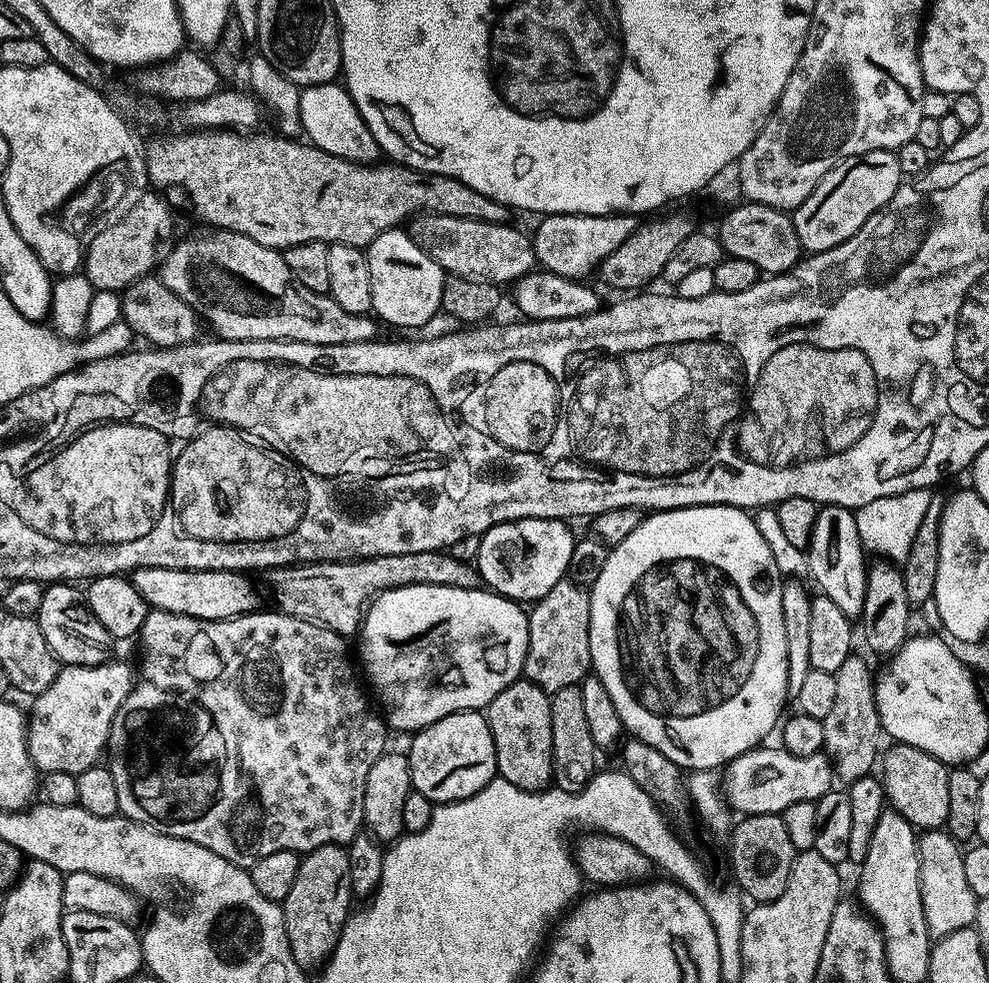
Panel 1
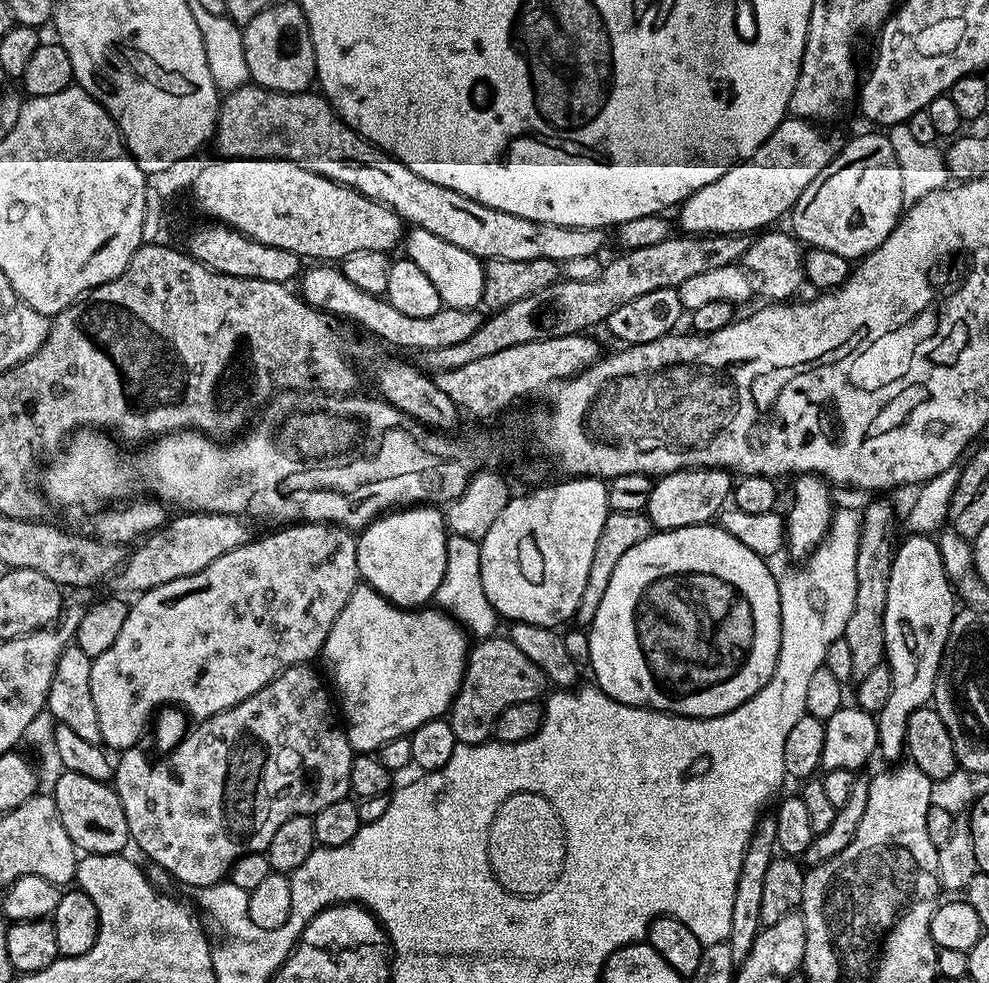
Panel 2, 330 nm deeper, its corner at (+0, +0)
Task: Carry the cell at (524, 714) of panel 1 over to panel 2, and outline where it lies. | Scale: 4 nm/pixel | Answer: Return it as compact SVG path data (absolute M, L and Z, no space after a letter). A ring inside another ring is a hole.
M495 634L481 639L471 645L468 653L468 667L464 669L464 677L460 683L458 694L454 698L452 707L447 713L448 725L454 730L457 741L462 744L483 744L491 741L494 736L496 719L506 710L506 706L514 706L514 702L530 702L540 700L545 695L546 681L544 672L507 635Z

